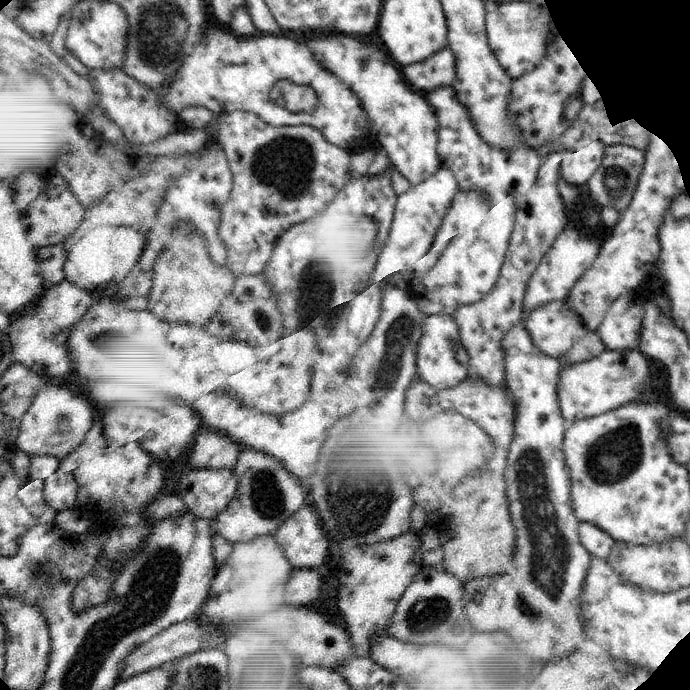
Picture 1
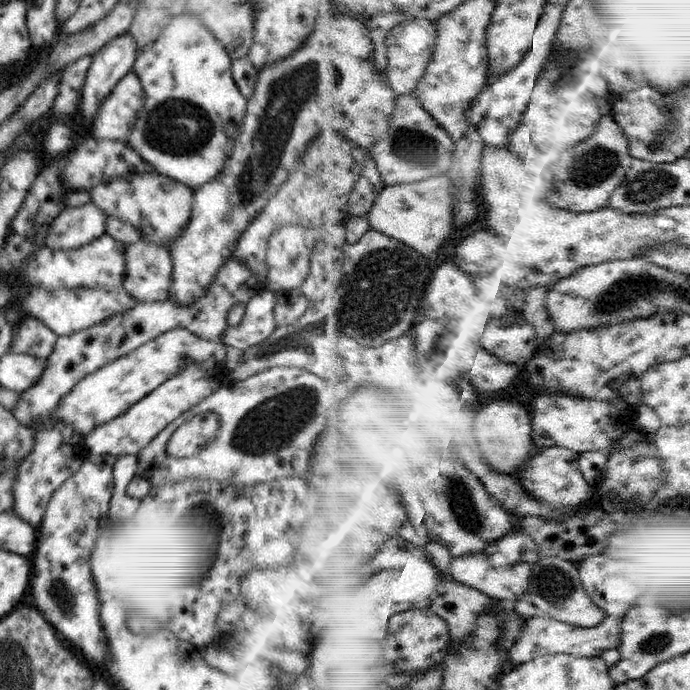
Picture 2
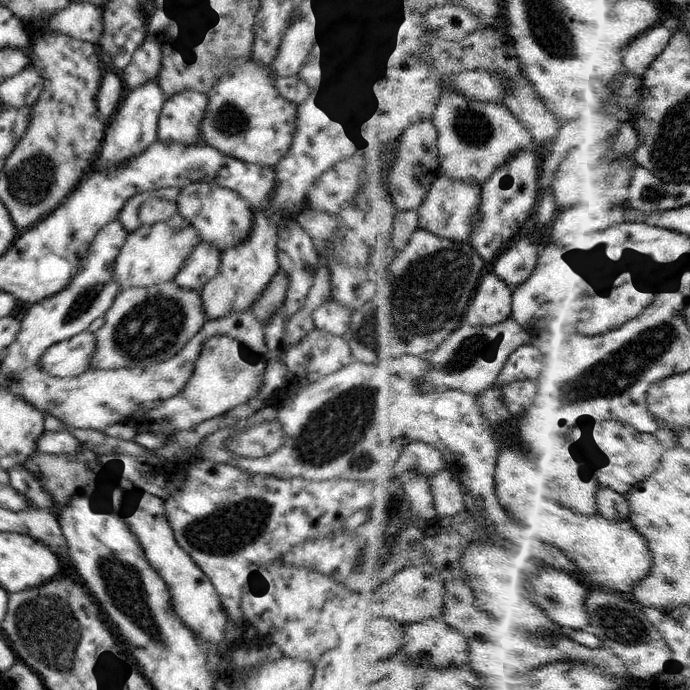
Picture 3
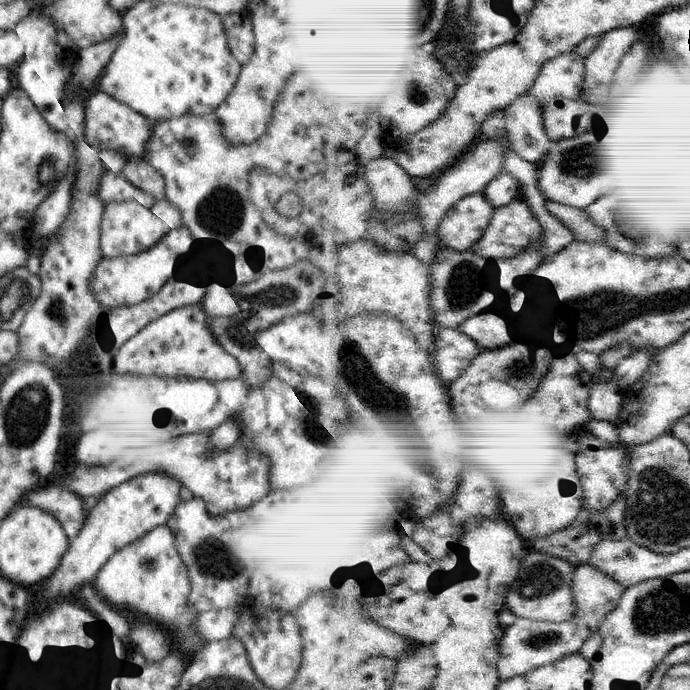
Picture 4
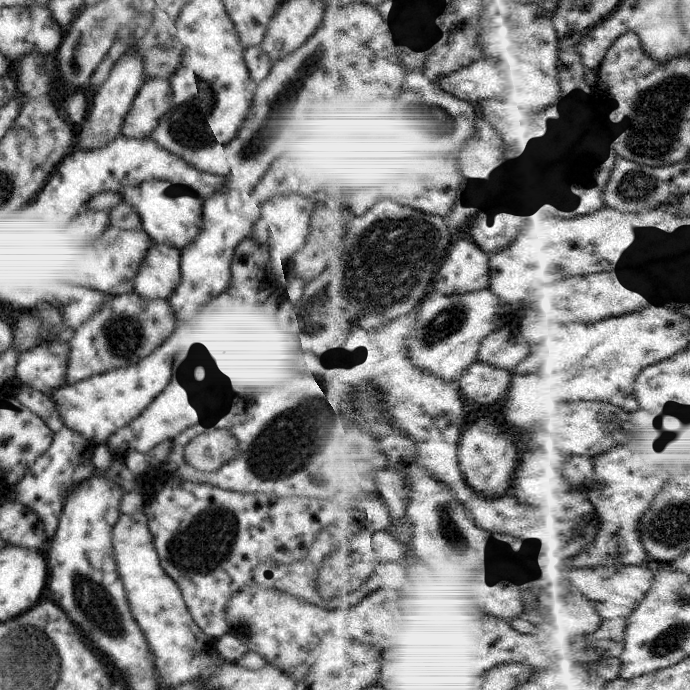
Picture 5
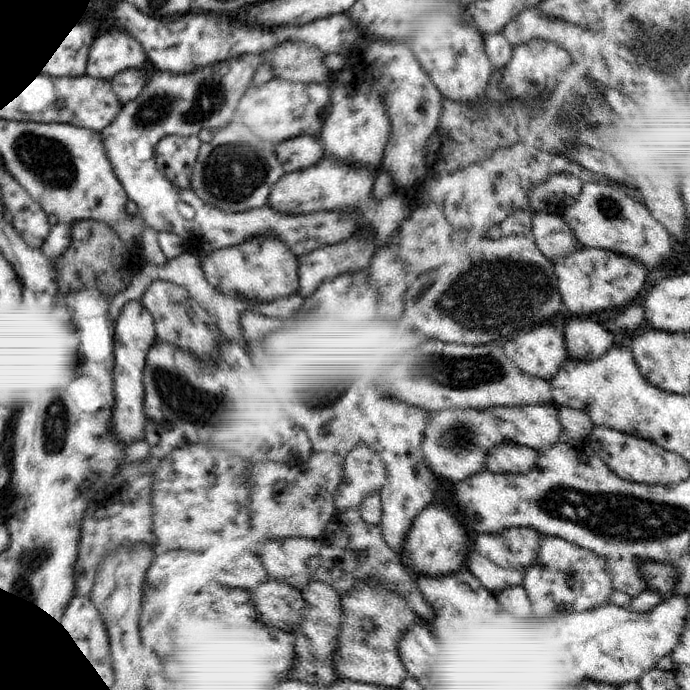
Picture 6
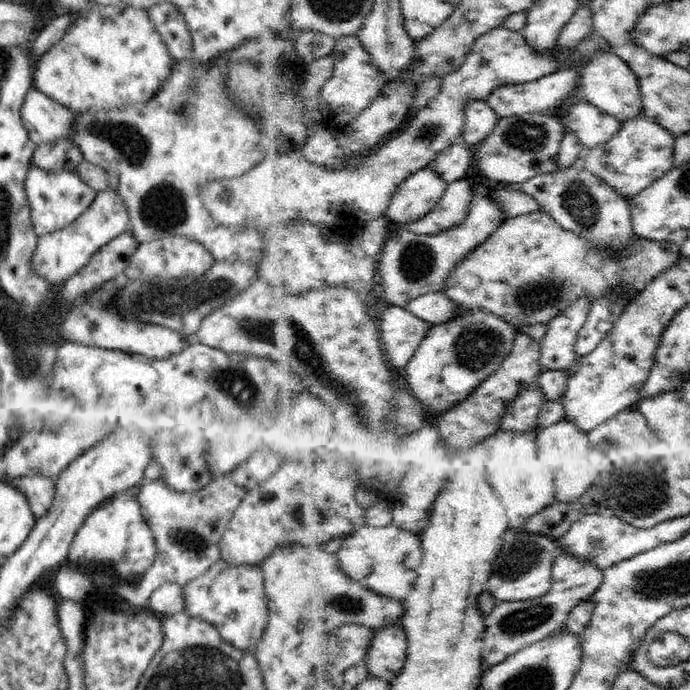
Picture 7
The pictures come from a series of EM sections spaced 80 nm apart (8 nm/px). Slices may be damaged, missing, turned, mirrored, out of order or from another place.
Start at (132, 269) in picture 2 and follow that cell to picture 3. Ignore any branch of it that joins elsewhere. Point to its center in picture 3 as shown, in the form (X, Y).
(203, 263)

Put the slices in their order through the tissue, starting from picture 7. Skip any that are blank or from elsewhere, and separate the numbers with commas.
7, 4, 1, 2, 5, 3, 6

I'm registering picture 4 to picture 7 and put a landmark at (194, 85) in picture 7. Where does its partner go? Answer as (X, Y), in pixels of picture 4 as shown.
(255, 91)

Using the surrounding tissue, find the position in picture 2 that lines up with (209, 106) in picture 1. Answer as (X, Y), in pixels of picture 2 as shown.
(204, 663)

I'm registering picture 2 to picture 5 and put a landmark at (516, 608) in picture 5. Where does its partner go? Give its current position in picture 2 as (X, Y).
(525, 589)

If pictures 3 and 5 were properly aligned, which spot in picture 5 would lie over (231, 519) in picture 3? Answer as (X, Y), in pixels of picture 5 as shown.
(207, 529)

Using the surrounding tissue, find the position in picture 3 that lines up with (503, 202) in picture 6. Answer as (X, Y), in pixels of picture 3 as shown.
(383, 219)

